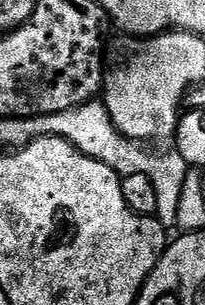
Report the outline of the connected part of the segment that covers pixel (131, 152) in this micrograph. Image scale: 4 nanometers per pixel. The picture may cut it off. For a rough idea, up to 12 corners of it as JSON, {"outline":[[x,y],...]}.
{"outline":[[102,102],[18,125],[108,162],[131,160],[157,190],[157,219],[175,224],[189,165],[115,129]]}

